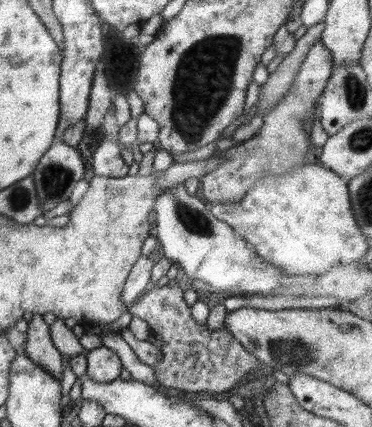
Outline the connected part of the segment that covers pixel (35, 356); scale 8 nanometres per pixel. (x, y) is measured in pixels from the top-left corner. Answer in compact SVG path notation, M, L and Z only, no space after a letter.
M35 314L28 323L25 355L36 365L48 371L54 379L62 379L62 354L52 343L50 327L43 315Z

